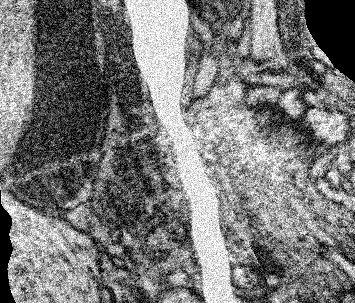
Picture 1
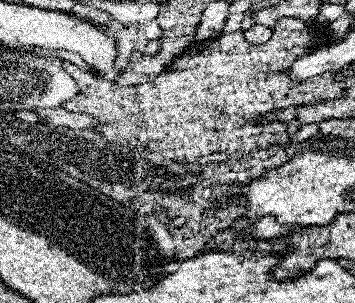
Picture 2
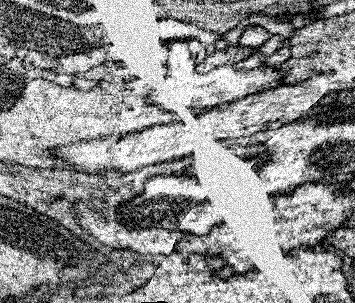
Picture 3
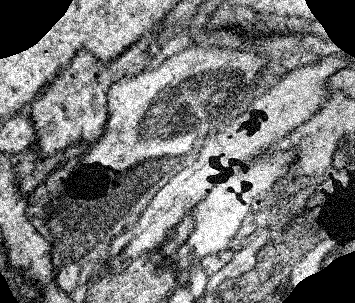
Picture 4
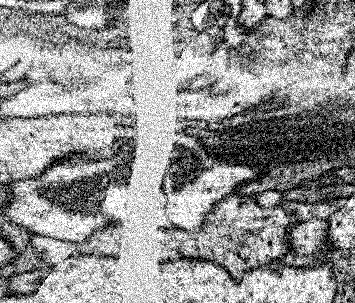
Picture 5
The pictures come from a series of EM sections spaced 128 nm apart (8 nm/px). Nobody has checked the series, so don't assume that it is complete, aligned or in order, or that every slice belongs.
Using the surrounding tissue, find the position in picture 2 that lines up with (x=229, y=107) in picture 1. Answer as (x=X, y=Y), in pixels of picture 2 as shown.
(x=165, y=97)

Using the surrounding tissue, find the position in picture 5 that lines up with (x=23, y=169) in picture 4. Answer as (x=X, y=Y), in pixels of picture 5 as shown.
(x=347, y=209)

